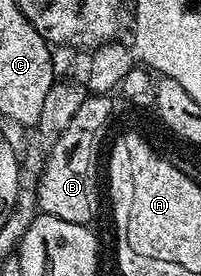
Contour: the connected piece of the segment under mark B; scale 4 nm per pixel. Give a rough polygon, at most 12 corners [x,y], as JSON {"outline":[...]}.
{"outline":[[86,96],[45,160],[37,208],[89,225],[112,96]]}

